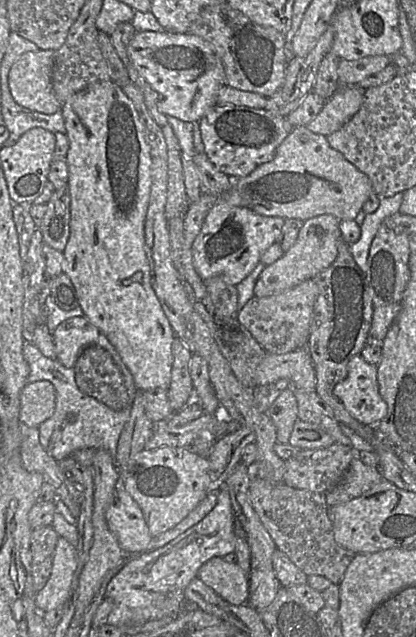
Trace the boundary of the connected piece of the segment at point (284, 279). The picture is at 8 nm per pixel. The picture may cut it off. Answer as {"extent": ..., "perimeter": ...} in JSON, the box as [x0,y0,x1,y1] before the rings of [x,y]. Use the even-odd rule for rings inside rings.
{"extent":[254,214,343,297],"perimeter":[[[329,214],[313,217],[304,222],[295,244],[274,263],[265,266],[259,275],[254,297],[268,297],[315,278],[328,268],[338,256],[338,245],[343,240],[339,228],[340,219]]]}

